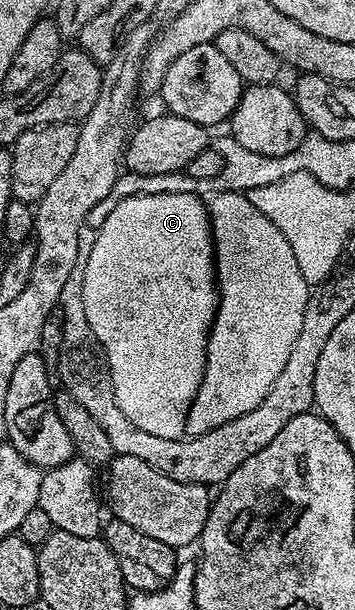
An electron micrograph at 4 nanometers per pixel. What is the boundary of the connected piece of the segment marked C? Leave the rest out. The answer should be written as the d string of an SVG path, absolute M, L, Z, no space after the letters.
M191 192L179 194L147 194L146 196L132 196L121 200L107 214L101 228L96 229L91 254L83 262L83 310L87 310L87 322L91 330L95 330L95 338L105 351L105 361L109 363L109 373L113 383L115 402L119 402L119 410L139 430L147 430L147 434L155 434L155 438L171 438L179 440L185 436L185 423L189 407L193 404L195 394L203 382L205 373L205 347L209 341L209 331L217 313L217 270L215 267L215 253L213 250L213 227L209 225L209 209L206 201L200 195Z

